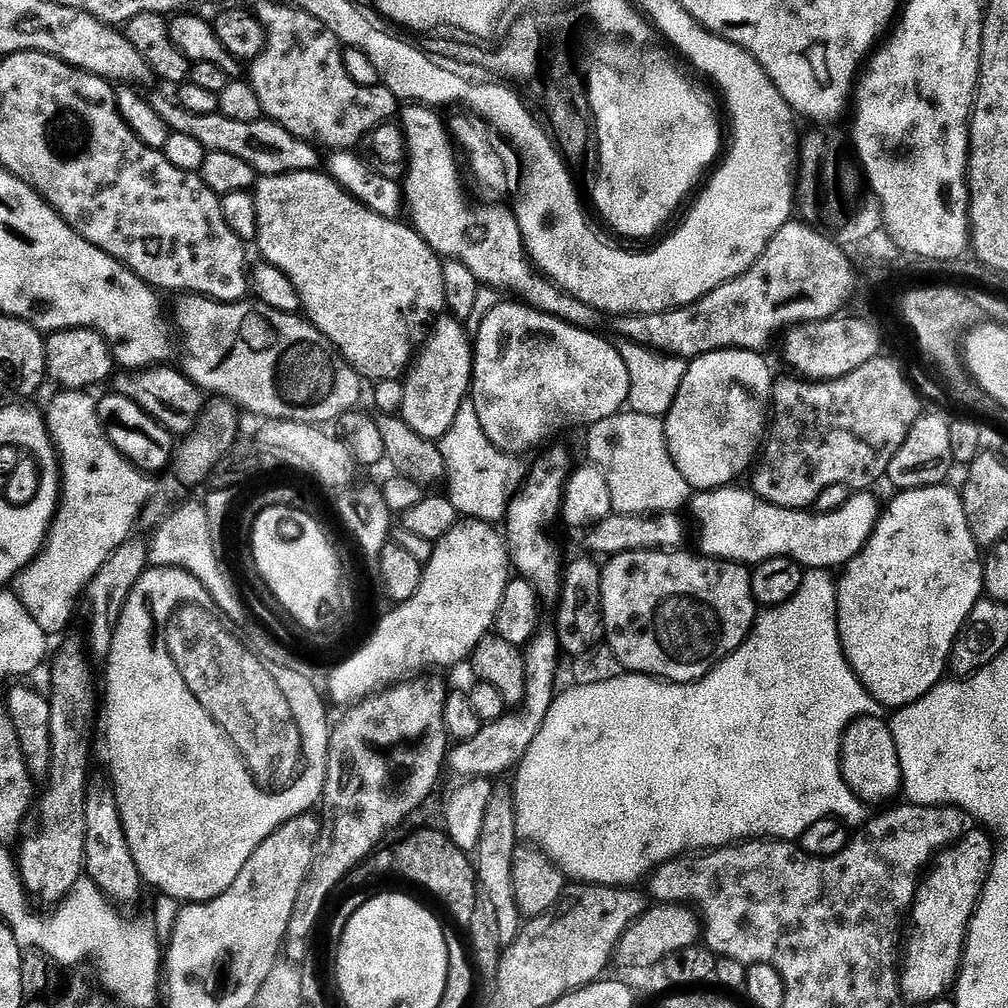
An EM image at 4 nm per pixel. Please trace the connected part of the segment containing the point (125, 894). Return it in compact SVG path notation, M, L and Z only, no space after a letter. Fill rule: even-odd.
M93 785L85 800L86 806L86 842L84 843L85 875L93 881L109 899L128 902L143 889L144 883L140 871L130 852L122 826L120 808L115 793L109 788Z

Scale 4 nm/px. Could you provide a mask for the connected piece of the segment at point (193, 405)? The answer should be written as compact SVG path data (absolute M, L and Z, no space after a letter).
M168 366L117 371L114 376L114 381L116 380L115 395L133 400L150 419L156 420L167 432L187 434L192 431L196 419L200 416L200 410L206 403L205 397L202 395L201 389L197 388L179 367L164 367Z

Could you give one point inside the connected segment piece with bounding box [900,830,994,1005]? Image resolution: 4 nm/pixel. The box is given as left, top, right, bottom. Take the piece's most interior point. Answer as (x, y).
(946, 899)

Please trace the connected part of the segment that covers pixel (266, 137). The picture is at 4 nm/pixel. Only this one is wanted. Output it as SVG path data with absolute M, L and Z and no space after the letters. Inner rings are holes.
M175 99L155 101L154 107L172 132L190 134L190 138L198 138L198 142L202 142L202 146L209 152L235 154L260 176L281 176L287 172L315 172L321 167L321 153L313 145L298 139L273 120L261 118L254 122L234 122L220 115L219 111L214 114L190 114L190 110L183 108Z

